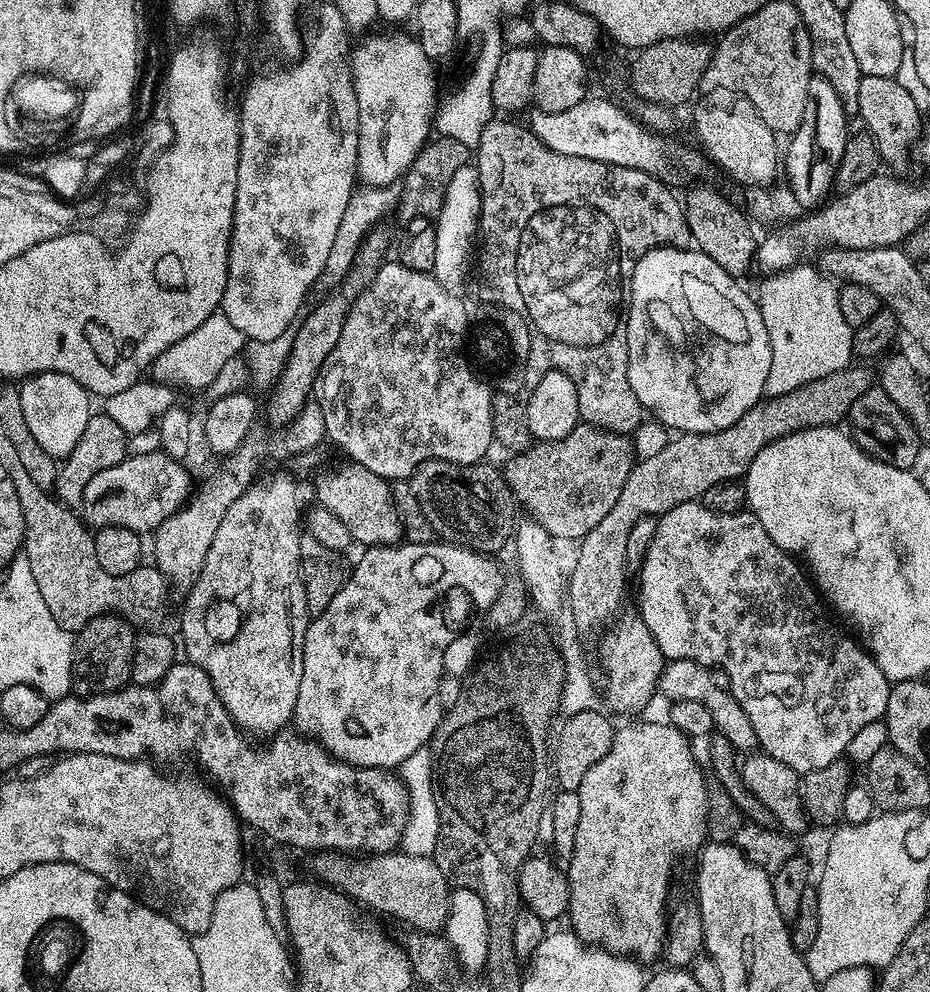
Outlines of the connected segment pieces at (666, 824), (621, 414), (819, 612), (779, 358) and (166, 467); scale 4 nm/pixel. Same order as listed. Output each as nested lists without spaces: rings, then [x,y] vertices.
[[[661,722],[661,724],[628,724],[625,728],[617,727],[612,737],[612,745],[610,750],[606,750],[606,758],[601,758],[600,761],[594,762],[594,766],[590,766],[590,770],[586,773],[586,778],[582,778],[582,786],[580,787],[580,801],[582,802],[582,818],[578,818],[578,834],[574,834],[574,850],[571,856],[567,857],[566,864],[566,875],[568,878],[568,910],[566,913],[567,919],[572,919],[570,924],[571,931],[575,932],[577,938],[580,939],[581,943],[587,946],[595,946],[603,949],[605,952],[613,952],[616,956],[624,956],[631,958],[636,962],[645,962],[644,960],[652,960],[655,956],[659,957],[664,950],[664,941],[666,939],[666,911],[664,907],[668,904],[668,883],[672,880],[672,871],[676,868],[676,863],[679,862],[683,856],[695,857],[699,853],[700,849],[704,847],[708,840],[708,827],[706,826],[706,802],[708,801],[708,791],[704,785],[704,774],[705,769],[699,768],[696,765],[696,756],[692,753],[689,737],[684,736],[677,728],[672,727],[667,722]]]
[[[493,118],[486,124],[484,131],[480,135],[479,144],[474,150],[474,166],[479,174],[480,186],[480,223],[478,225],[478,256],[480,252],[480,276],[484,279],[484,284],[488,287],[488,296],[493,301],[493,305],[509,308],[514,310],[528,323],[530,330],[530,354],[523,361],[522,375],[524,378],[525,389],[530,390],[534,386],[538,386],[540,379],[545,376],[547,372],[561,372],[570,378],[570,382],[574,382],[574,390],[578,390],[578,410],[580,411],[581,421],[585,424],[592,424],[595,428],[604,428],[608,432],[619,432],[621,434],[631,434],[635,431],[641,423],[646,420],[646,409],[638,402],[638,398],[634,394],[634,390],[630,390],[630,378],[628,377],[628,306],[632,299],[632,275],[634,274],[634,266],[642,259],[651,248],[687,248],[692,244],[692,235],[690,234],[690,226],[686,222],[686,209],[682,203],[681,197],[675,196],[673,189],[665,184],[663,180],[658,179],[657,176],[646,174],[642,170],[634,170],[626,166],[614,166],[606,162],[598,162],[594,158],[578,158],[577,155],[558,154],[557,151],[550,150],[542,141],[537,138],[536,133],[529,127],[524,127],[510,121],[510,118]]]
[[[702,502],[674,506],[674,510],[664,513],[657,519],[656,533],[650,542],[648,553],[642,557],[641,564],[644,565],[640,568],[640,612],[638,612],[638,616],[650,630],[654,642],[658,642],[665,661],[693,660],[705,666],[724,669],[732,683],[731,694],[740,703],[742,710],[746,710],[746,714],[750,718],[750,726],[754,726],[756,743],[762,749],[763,755],[778,758],[778,762],[786,762],[786,766],[790,766],[801,774],[822,770],[823,767],[841,759],[847,753],[854,734],[858,734],[858,730],[862,730],[862,726],[870,726],[870,722],[883,720],[890,681],[884,677],[882,670],[878,670],[878,666],[873,662],[871,656],[851,635],[849,635],[850,637],[843,636],[824,617],[825,605],[822,603],[817,589],[811,583],[804,584],[804,576],[800,573],[801,565],[772,541],[770,534],[766,534],[766,530],[762,530],[762,522],[758,522],[758,518],[752,515],[751,511],[718,514],[711,512]]]
[[[797,266],[787,268],[767,277],[760,288],[758,303],[762,322],[766,322],[766,334],[770,334],[770,374],[766,377],[765,397],[781,396],[795,388],[806,386],[826,374],[849,367],[853,363],[852,334],[854,329],[842,318],[842,306],[838,306],[840,293],[837,285],[823,271]]]
[[[163,451],[137,456],[125,455],[118,466],[110,466],[110,470],[102,470],[99,474],[94,474],[90,482],[86,482],[83,519],[93,529],[122,526],[141,534],[155,533],[157,526],[184,507],[193,491],[194,483],[182,465],[184,464],[179,459],[168,456]]]

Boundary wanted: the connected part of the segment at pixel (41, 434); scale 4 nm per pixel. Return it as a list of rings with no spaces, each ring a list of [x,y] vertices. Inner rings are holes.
[[[40,372],[36,376],[29,376],[19,385],[18,391],[22,414],[39,446],[57,460],[67,459],[82,438],[92,415],[91,395],[74,378],[57,372]]]

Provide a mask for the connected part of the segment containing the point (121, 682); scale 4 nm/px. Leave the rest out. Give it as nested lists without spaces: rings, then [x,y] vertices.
[[[119,614],[96,616],[86,626],[75,633],[72,652],[72,674],[79,691],[84,694],[93,692],[113,692],[128,687],[132,679],[132,655],[136,632],[133,625]]]

